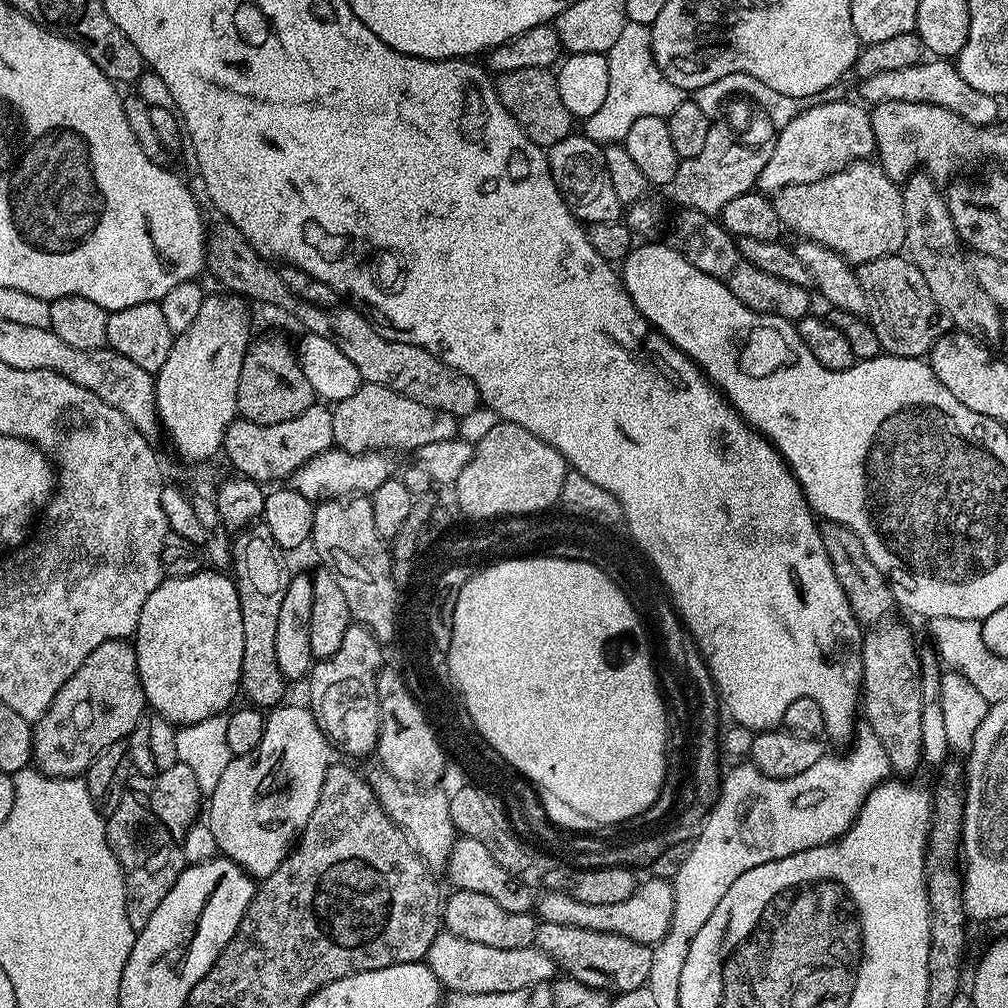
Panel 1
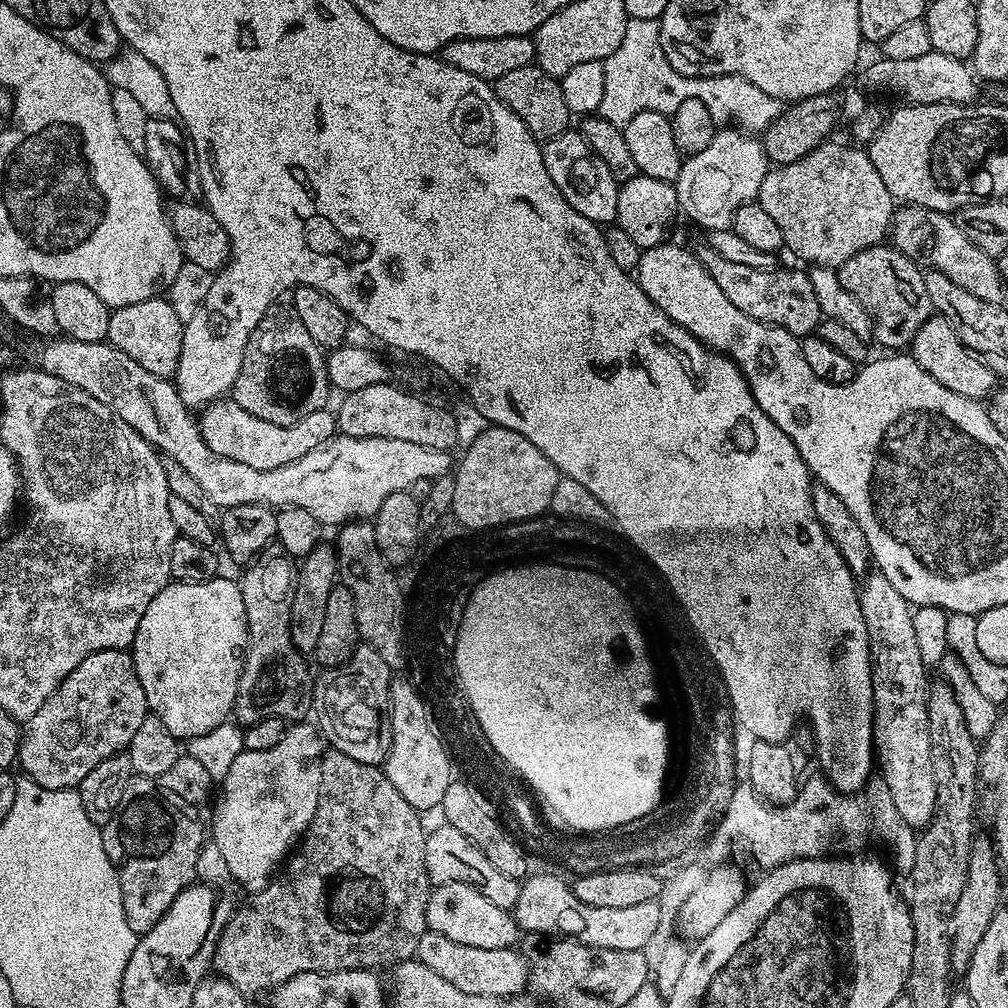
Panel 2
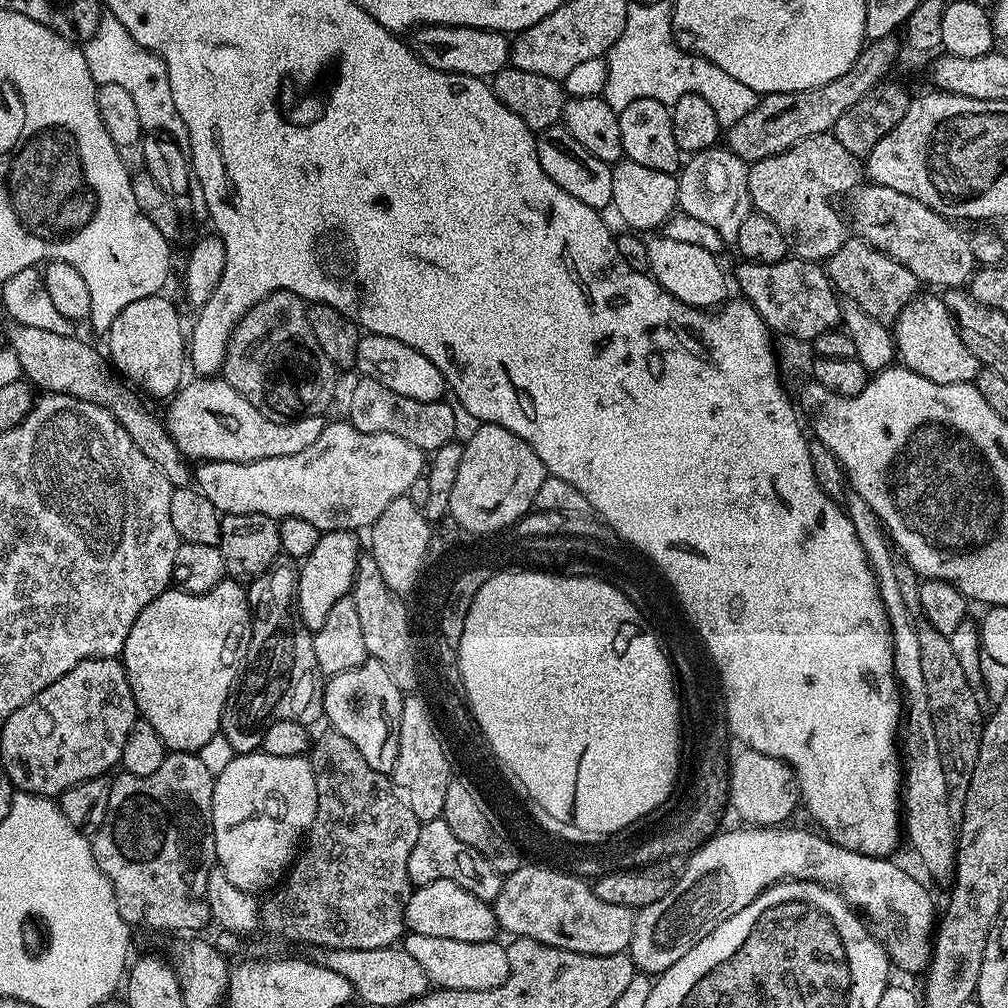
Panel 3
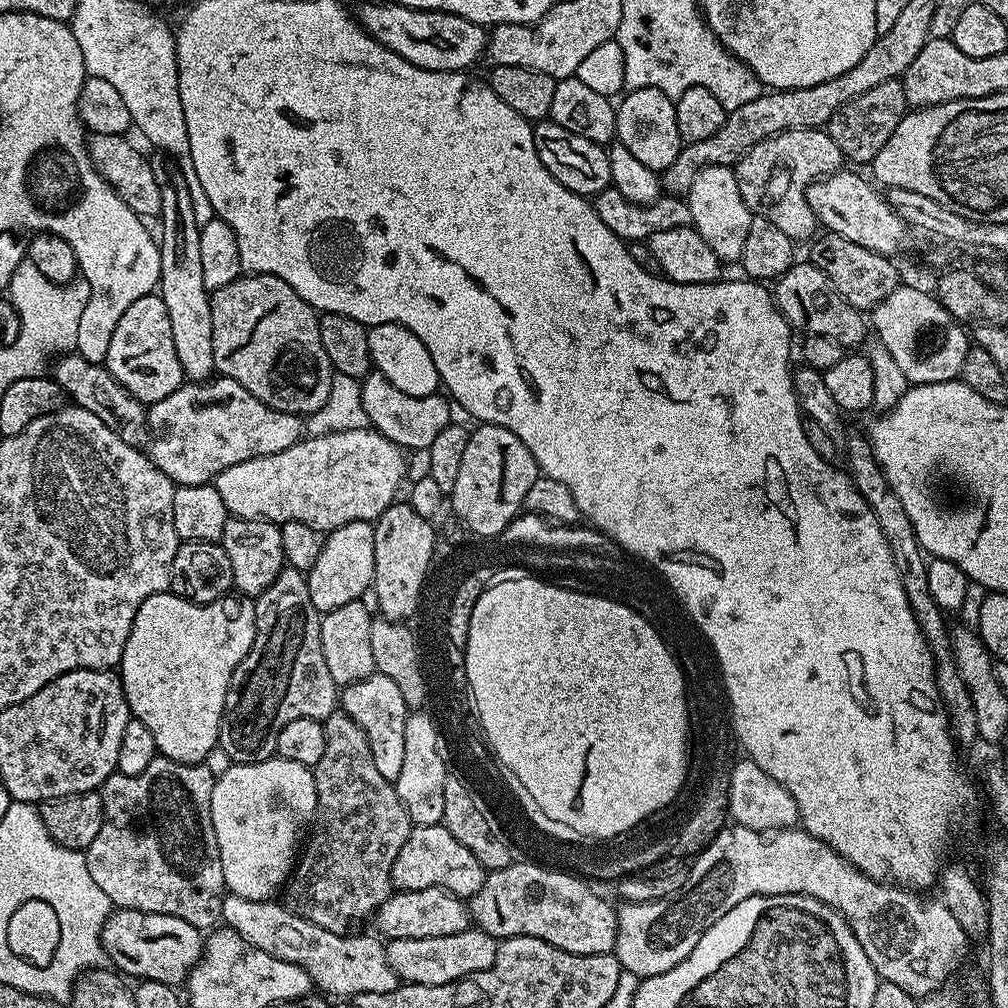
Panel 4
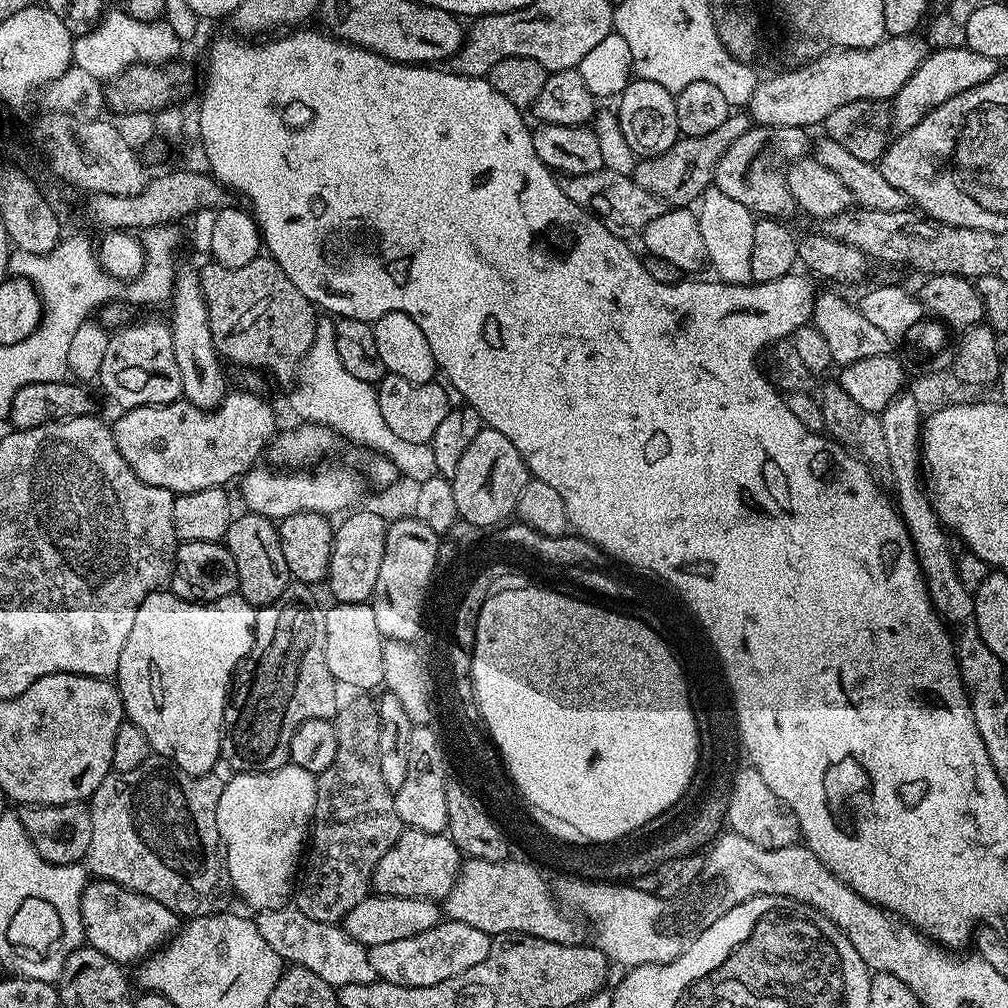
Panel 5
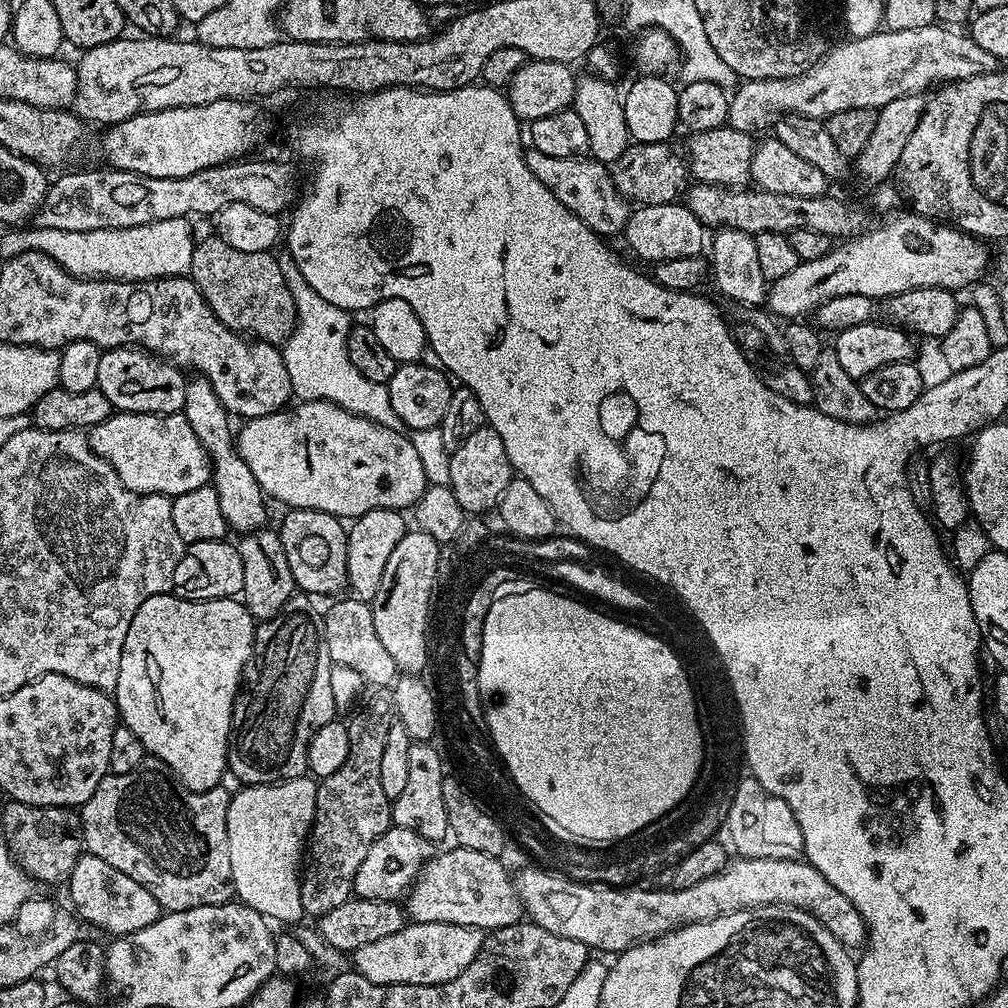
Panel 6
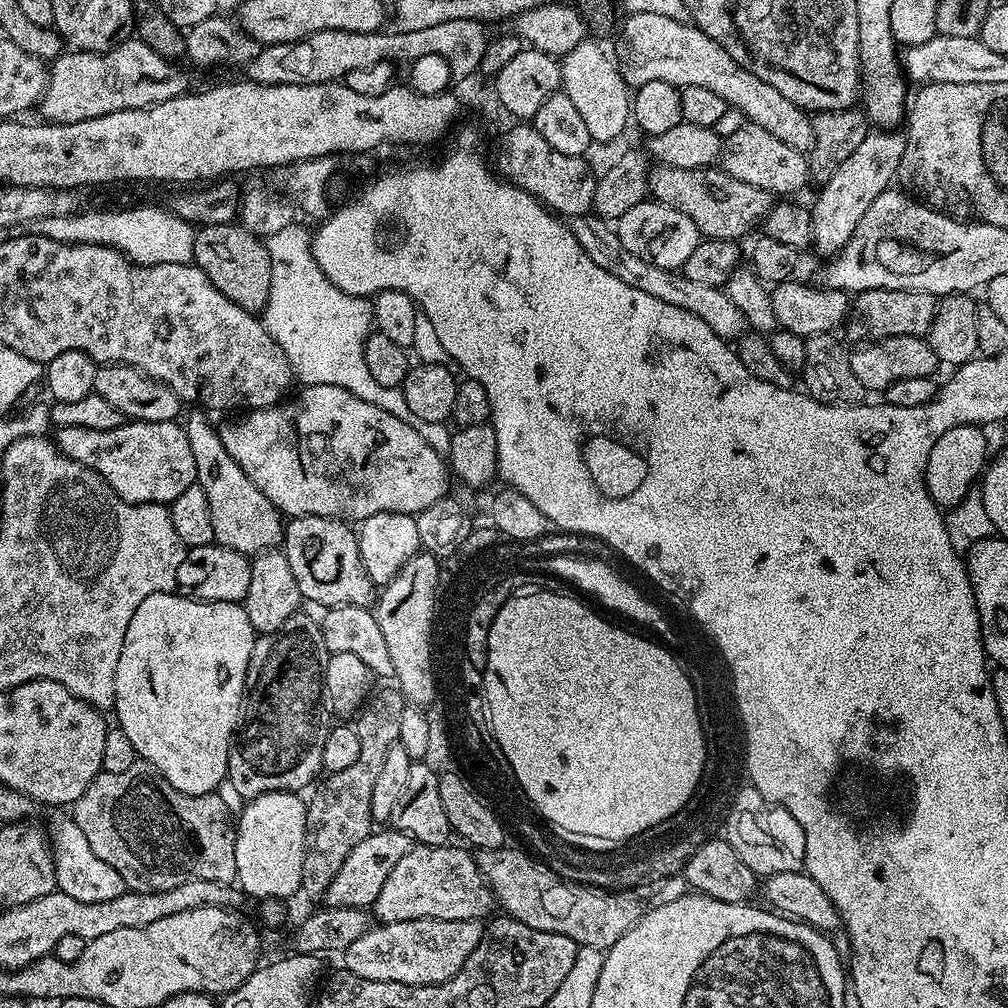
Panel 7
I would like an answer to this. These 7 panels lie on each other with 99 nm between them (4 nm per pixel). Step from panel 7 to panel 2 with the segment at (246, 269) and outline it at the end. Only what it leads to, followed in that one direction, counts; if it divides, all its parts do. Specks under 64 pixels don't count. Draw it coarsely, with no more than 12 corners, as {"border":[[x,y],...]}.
{"border":[[290,306],[250,334],[230,398],[290,426],[329,403],[325,353]]}

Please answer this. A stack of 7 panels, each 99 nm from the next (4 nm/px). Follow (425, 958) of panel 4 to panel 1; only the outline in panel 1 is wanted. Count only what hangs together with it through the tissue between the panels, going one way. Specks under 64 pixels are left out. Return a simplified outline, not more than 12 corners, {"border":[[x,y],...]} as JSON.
{"border":[[458,934],[430,942],[448,992],[502,994],[557,975],[538,947],[494,950]]}

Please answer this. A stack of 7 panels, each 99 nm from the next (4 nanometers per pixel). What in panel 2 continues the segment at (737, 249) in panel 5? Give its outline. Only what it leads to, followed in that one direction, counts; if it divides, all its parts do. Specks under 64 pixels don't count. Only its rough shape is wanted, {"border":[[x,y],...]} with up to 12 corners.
{"border":[[721,127],[681,163],[679,211],[708,232],[759,197],[770,161]]}

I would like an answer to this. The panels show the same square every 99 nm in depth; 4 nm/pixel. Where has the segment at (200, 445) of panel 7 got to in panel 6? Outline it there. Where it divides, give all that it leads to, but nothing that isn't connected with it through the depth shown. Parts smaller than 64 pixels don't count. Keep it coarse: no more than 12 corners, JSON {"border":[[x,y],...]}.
{"border":[[188,380],[183,413],[212,463],[236,534],[269,523],[269,501],[236,449],[214,386]]}

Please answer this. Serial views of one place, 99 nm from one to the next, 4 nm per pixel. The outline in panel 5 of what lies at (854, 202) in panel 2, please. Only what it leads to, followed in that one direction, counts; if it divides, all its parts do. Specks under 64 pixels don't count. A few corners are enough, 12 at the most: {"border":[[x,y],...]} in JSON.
{"border":[[754,126],[722,154],[714,187],[757,217],[788,218],[786,169],[809,133]]}

